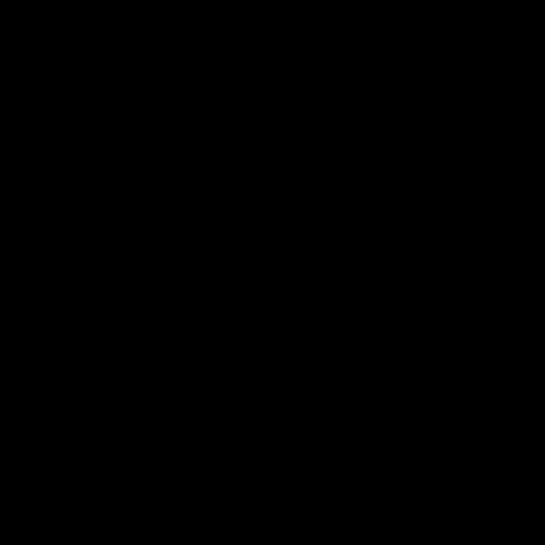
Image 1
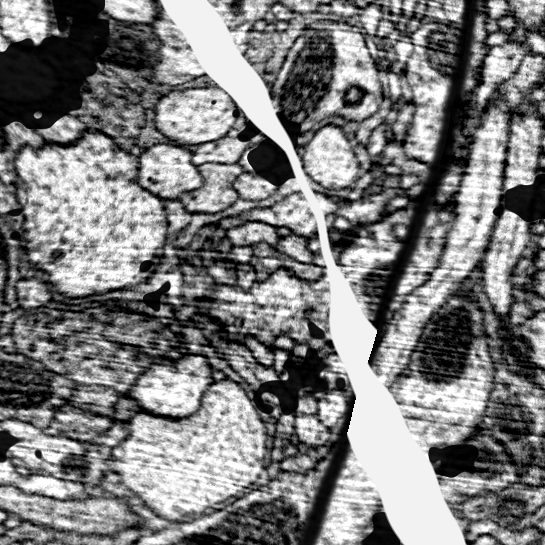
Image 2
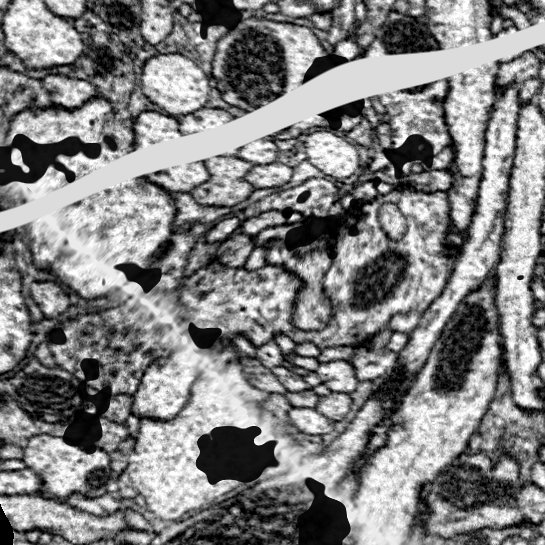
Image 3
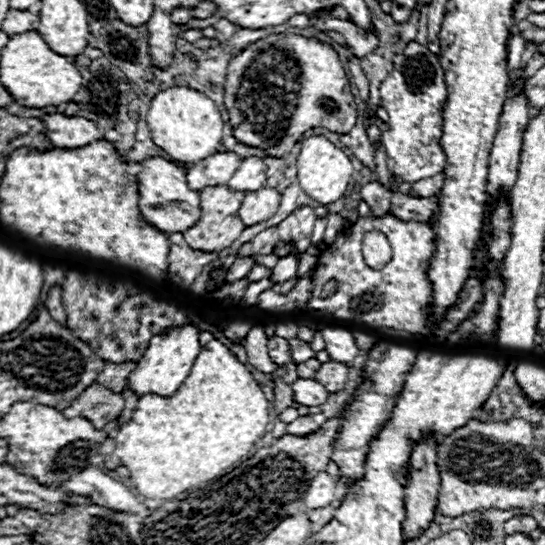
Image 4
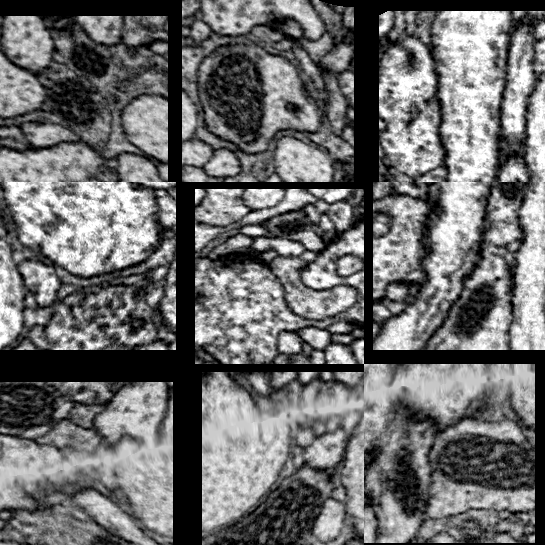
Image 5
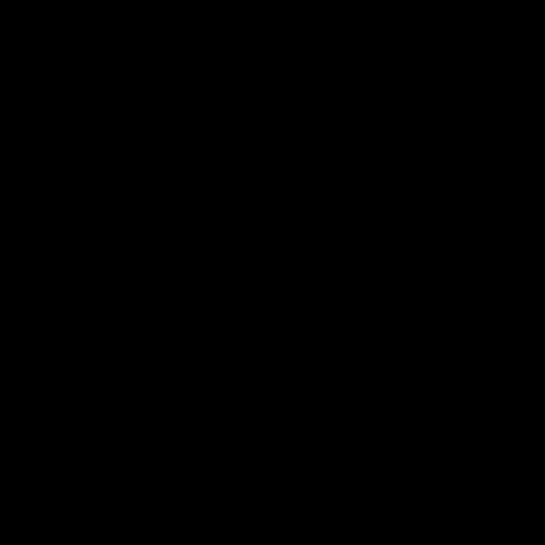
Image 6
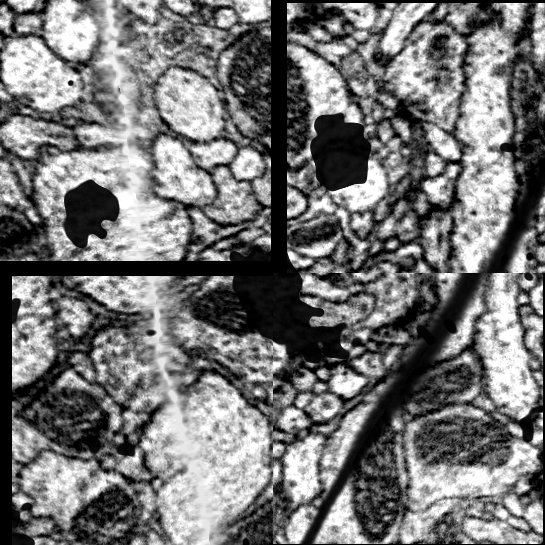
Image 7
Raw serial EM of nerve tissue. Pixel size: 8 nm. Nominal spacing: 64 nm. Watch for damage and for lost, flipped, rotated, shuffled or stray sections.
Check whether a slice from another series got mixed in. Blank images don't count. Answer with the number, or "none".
none

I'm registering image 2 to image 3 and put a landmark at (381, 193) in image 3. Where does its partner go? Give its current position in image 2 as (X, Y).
(387, 210)

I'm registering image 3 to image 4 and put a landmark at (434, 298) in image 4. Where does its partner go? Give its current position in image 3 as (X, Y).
(439, 269)

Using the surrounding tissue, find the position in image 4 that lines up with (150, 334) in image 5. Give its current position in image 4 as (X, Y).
(176, 325)

